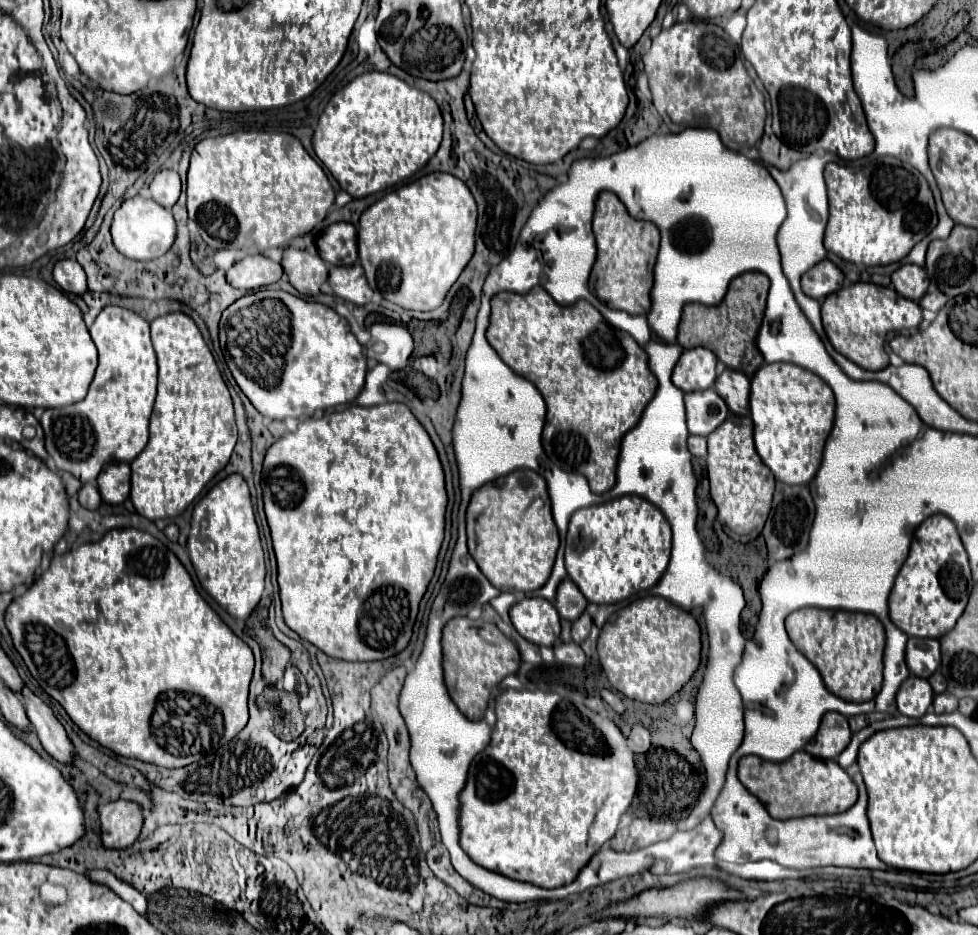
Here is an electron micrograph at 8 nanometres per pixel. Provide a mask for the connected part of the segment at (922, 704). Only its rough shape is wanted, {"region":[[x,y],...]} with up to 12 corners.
{"region":[[910,675],[896,703],[902,715],[918,719],[934,699],[928,679]]}

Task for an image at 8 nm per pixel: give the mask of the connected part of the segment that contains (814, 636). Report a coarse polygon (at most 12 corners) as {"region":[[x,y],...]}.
{"region":[[798,609],[790,641],[846,701],[882,689],[874,615]]}

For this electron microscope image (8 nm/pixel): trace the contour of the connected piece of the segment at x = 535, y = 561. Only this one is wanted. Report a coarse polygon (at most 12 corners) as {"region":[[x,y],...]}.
{"region":[[542,475],[472,495],[470,555],[494,587],[548,581],[560,535]]}

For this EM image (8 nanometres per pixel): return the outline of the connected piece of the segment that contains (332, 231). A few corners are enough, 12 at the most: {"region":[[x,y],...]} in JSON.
{"region":[[334,223],[316,241],[330,265],[354,265],[352,223]]}

